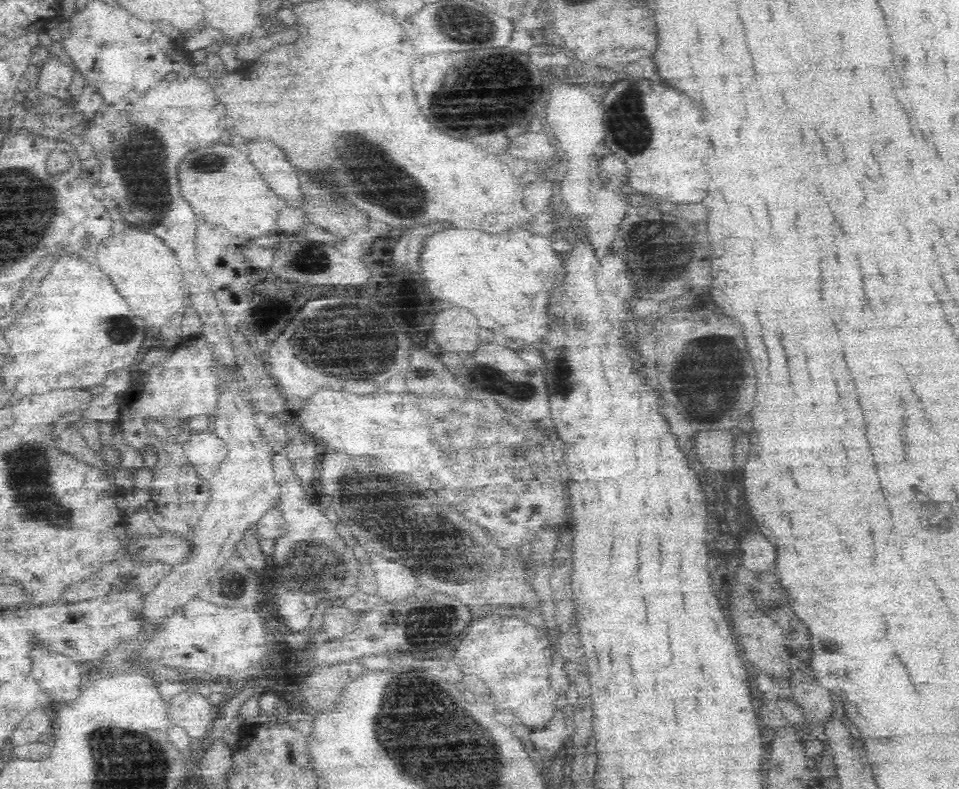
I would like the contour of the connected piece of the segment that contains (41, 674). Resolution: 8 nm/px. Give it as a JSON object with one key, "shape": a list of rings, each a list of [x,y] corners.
{"shape":[[[36,649],[33,652],[34,664],[32,675],[38,680],[40,689],[44,691],[54,704],[76,702],[82,694],[82,672],[85,668],[75,663],[66,655]]]}

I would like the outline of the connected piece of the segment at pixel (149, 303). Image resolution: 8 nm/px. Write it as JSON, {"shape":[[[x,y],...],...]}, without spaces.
{"shape":[[[128,230],[118,236],[106,238],[100,242],[96,252],[96,264],[110,276],[112,284],[126,300],[130,310],[148,326],[164,326],[170,316],[176,314],[184,304],[188,288],[185,280],[182,280],[182,270],[176,258],[160,238],[140,230]]]}

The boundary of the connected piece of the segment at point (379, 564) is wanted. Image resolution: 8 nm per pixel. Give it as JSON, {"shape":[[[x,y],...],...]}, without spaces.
{"shape":[[[378,552],[368,553],[367,556],[370,556],[370,560],[366,560],[366,563],[372,569],[373,580],[376,581],[376,590],[373,592],[384,598],[383,602],[392,598],[406,598],[420,586],[418,576],[408,566],[388,560],[386,555]]]}

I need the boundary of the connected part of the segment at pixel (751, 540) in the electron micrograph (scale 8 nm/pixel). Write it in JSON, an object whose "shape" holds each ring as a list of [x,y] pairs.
{"shape":[[[760,532],[744,534],[740,538],[740,550],[742,550],[740,560],[742,560],[741,564],[744,564],[741,566],[743,568],[750,568],[754,572],[764,572],[774,566],[776,546],[768,542],[766,536]]]}

